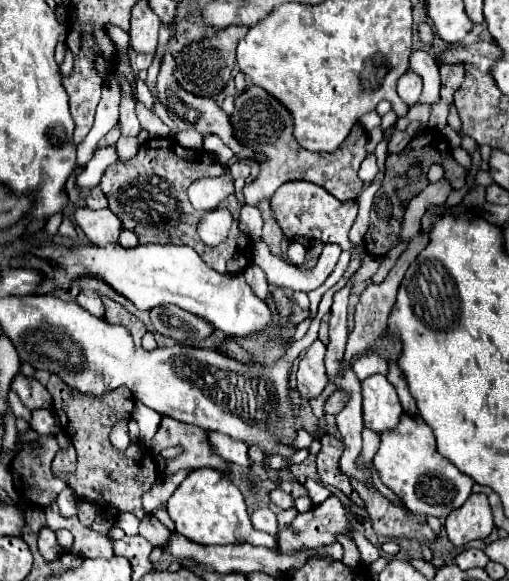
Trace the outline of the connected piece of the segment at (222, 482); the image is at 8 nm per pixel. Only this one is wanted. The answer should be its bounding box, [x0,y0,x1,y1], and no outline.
[166,468,276,546]

